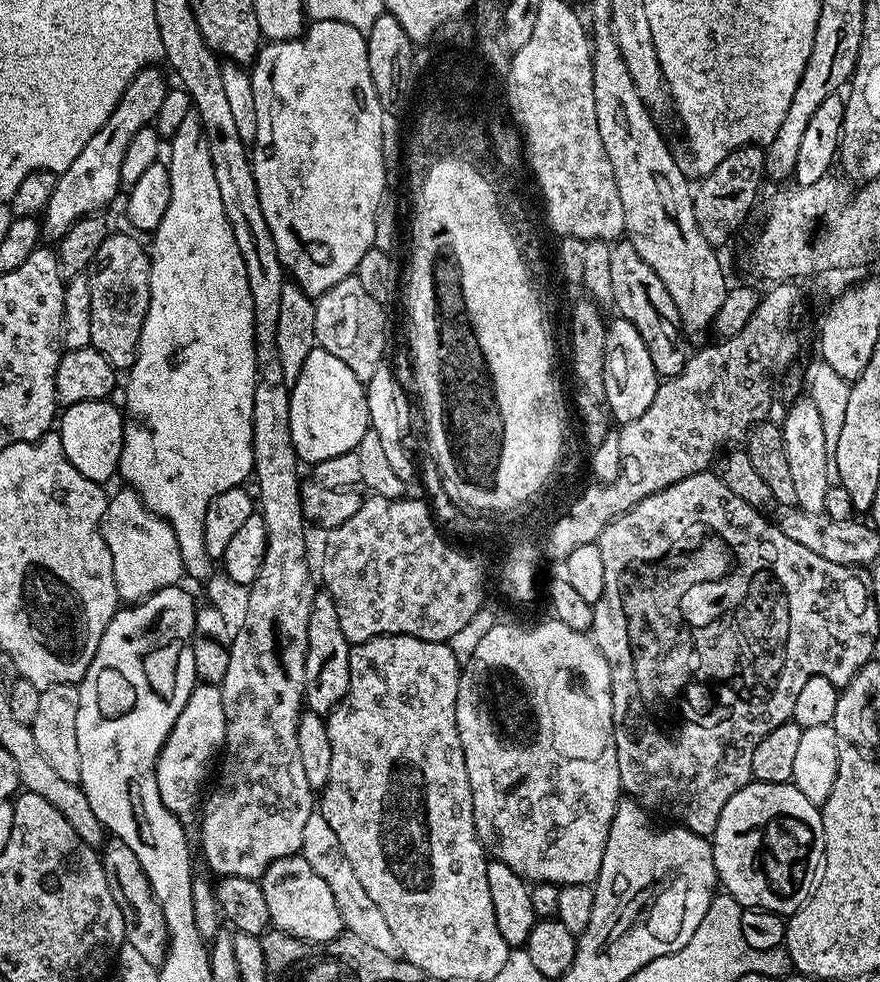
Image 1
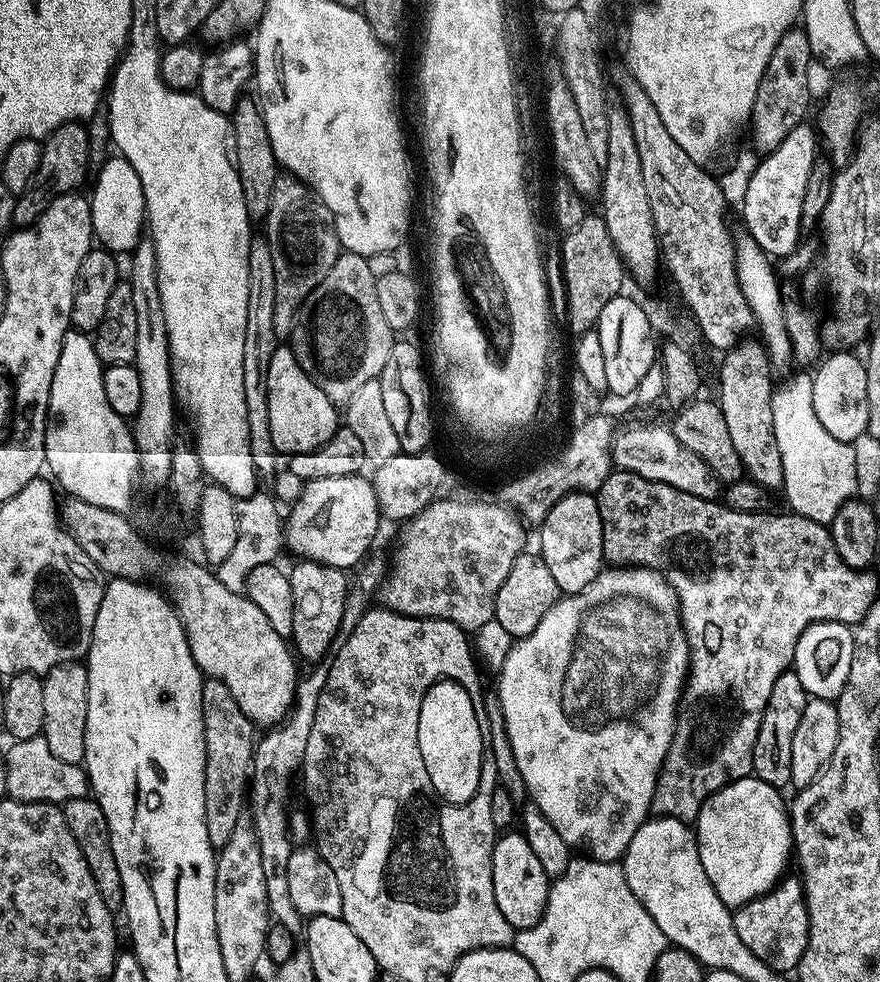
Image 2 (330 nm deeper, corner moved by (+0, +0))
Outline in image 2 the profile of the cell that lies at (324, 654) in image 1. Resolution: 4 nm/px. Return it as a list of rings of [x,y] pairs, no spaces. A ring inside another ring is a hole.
[[[300,560],[296,562],[292,570],[287,573],[290,589],[293,591],[294,600],[294,620],[293,630],[290,635],[290,644],[294,649],[295,655],[299,657],[301,661],[304,660],[316,660],[312,662],[318,662],[328,650],[333,647],[332,642],[341,635],[340,623],[342,622],[342,610],[344,609],[344,603],[348,597],[350,591],[350,585],[346,577],[345,569],[331,568],[325,564],[319,564],[313,560]]]

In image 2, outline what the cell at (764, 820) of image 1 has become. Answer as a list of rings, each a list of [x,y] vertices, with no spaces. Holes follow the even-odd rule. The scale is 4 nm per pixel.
[[[754,774],[743,776],[740,780],[736,780],[732,784],[727,784],[725,788],[719,788],[715,794],[708,797],[704,801],[704,805],[700,807],[700,812],[694,821],[694,831],[696,834],[696,845],[698,846],[698,858],[702,858],[702,870],[706,870],[706,878],[710,878],[710,886],[714,886],[714,890],[718,890],[718,898],[722,898],[722,902],[727,908],[733,910],[741,908],[743,904],[748,904],[751,900],[757,900],[759,896],[764,895],[769,888],[773,887],[785,875],[784,867],[788,864],[788,856],[793,855],[794,845],[792,842],[792,821],[790,819],[789,809],[786,807],[786,800],[782,797],[781,789],[770,786],[766,782],[762,782]]]

